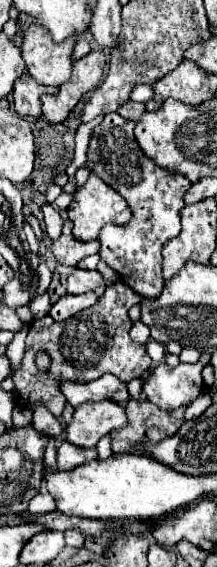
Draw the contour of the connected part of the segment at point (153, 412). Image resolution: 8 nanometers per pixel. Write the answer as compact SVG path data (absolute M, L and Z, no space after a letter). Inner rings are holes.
M130 400L126 404L126 416L128 424L120 430L114 430L112 436L112 452L114 454L126 454L136 442L142 438L150 438L152 442L158 442L162 438L168 438L170 434L176 434L178 428L184 422L184 406L176 410L158 410L152 402L144 400Z

